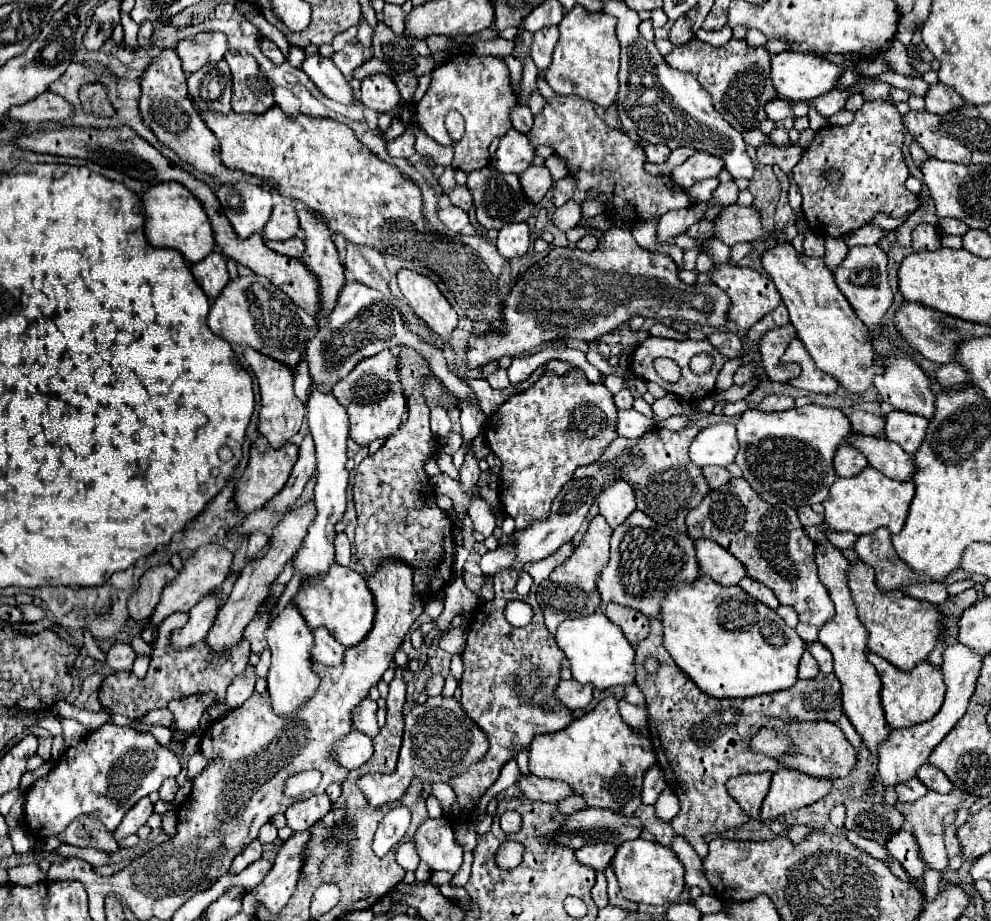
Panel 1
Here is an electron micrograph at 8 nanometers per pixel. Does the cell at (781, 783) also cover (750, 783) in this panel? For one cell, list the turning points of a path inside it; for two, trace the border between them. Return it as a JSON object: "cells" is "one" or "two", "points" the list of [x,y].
{"cells":"two","points":[[761,821],[761,806],[763,805],[763,800],[765,800],[765,796],[767,796],[768,794],[771,785],[772,773]]}

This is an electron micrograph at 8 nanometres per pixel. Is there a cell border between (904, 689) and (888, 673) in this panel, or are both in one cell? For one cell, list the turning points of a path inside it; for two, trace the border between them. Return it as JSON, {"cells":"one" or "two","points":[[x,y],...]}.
{"cells":"one","points":[[907,690],[912,683]]}

